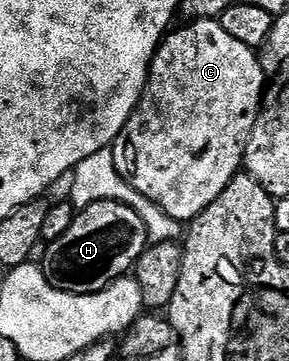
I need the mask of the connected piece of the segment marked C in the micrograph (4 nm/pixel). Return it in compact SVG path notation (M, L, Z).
M197 19L188 22L186 25L188 27L176 26L170 33L164 35L163 41L156 49L151 62L151 72L147 78L141 101L111 147L113 157L116 159L117 172L124 178L125 182L138 193L144 194L149 201L155 202L169 217L180 221L195 219L210 203L217 201L217 197L221 197L225 185L229 185L229 181L233 181L233 177L240 174L247 142L253 133L253 125L258 121L260 110L265 103L265 100L263 100L265 76L259 64L259 56L252 48L241 45L241 41L237 41L230 33L225 33L225 29L219 24L218 19Z

